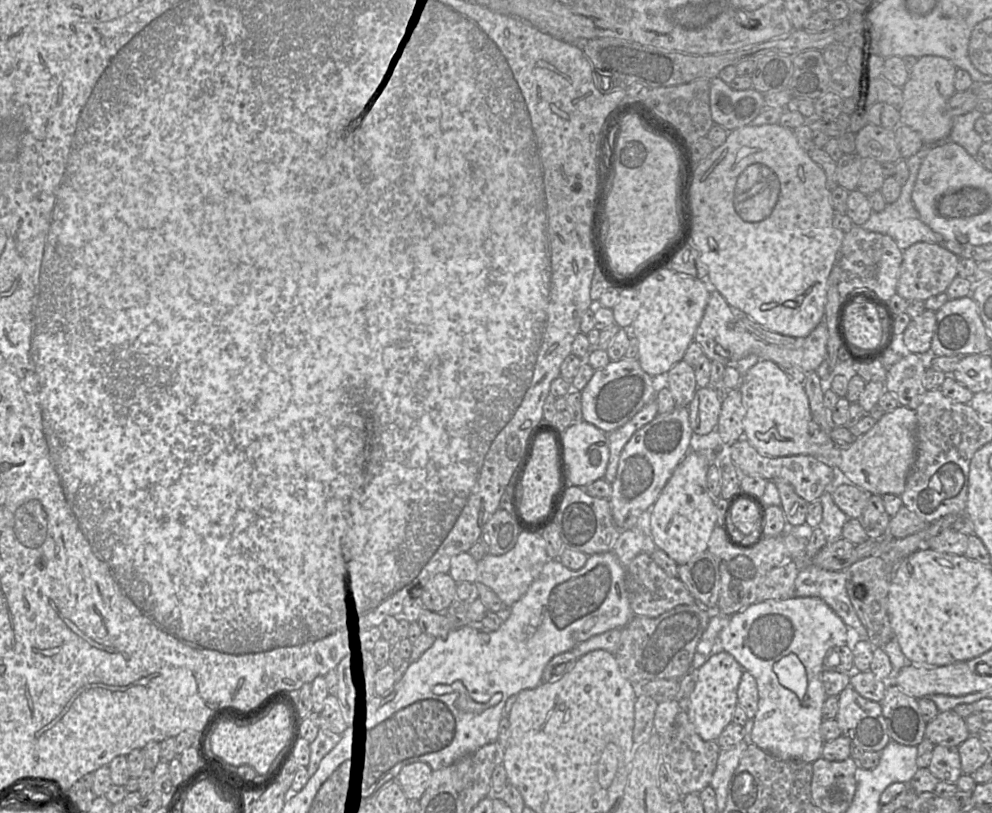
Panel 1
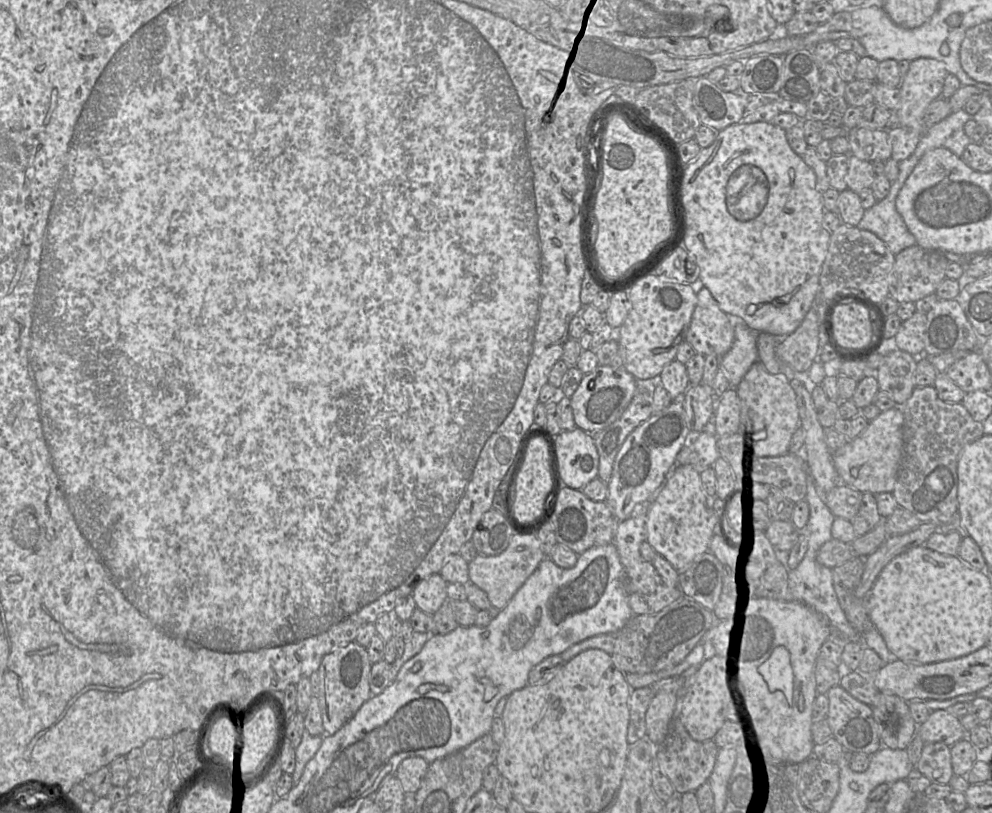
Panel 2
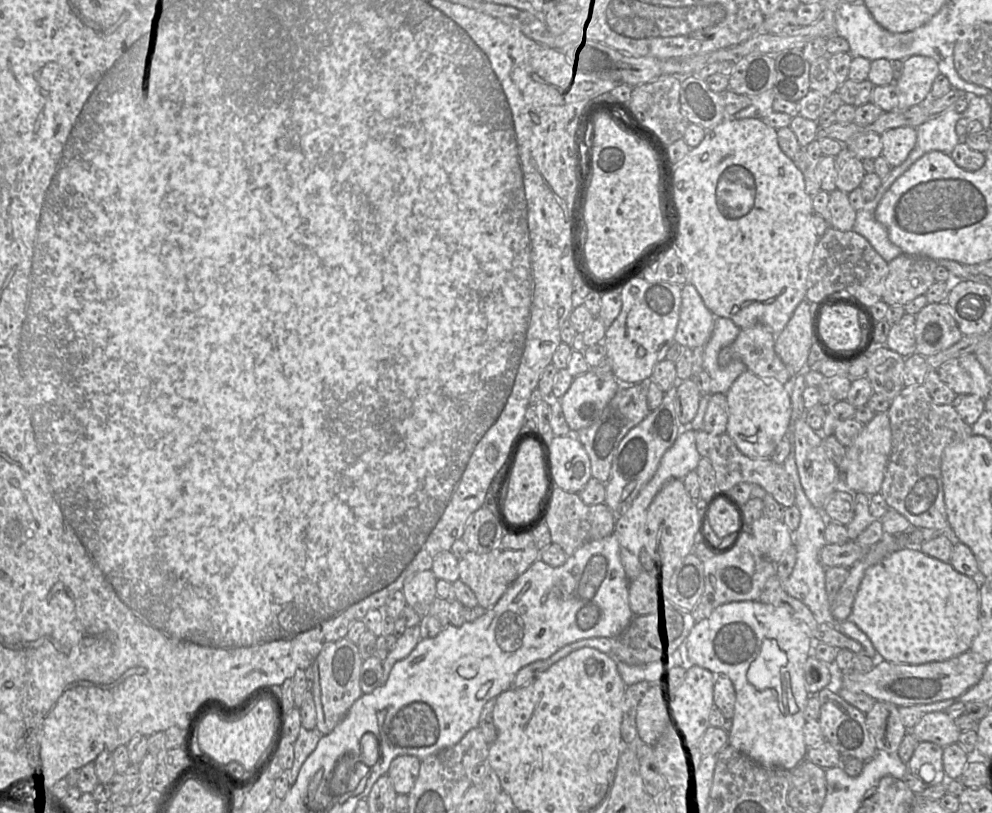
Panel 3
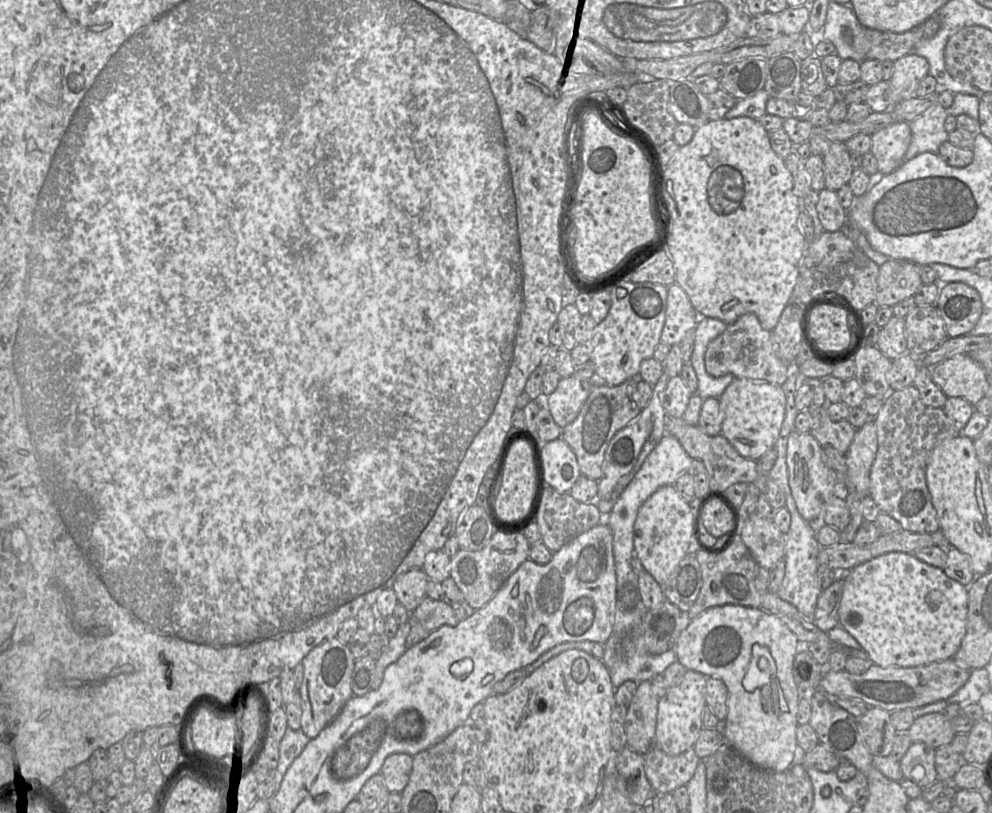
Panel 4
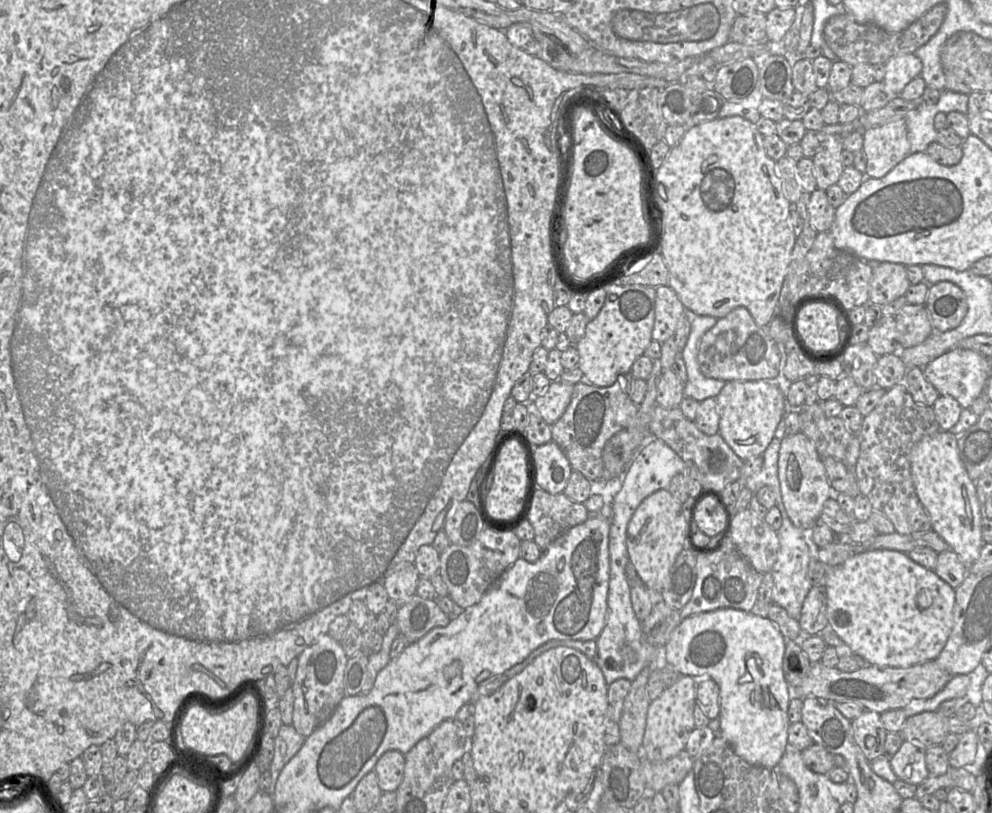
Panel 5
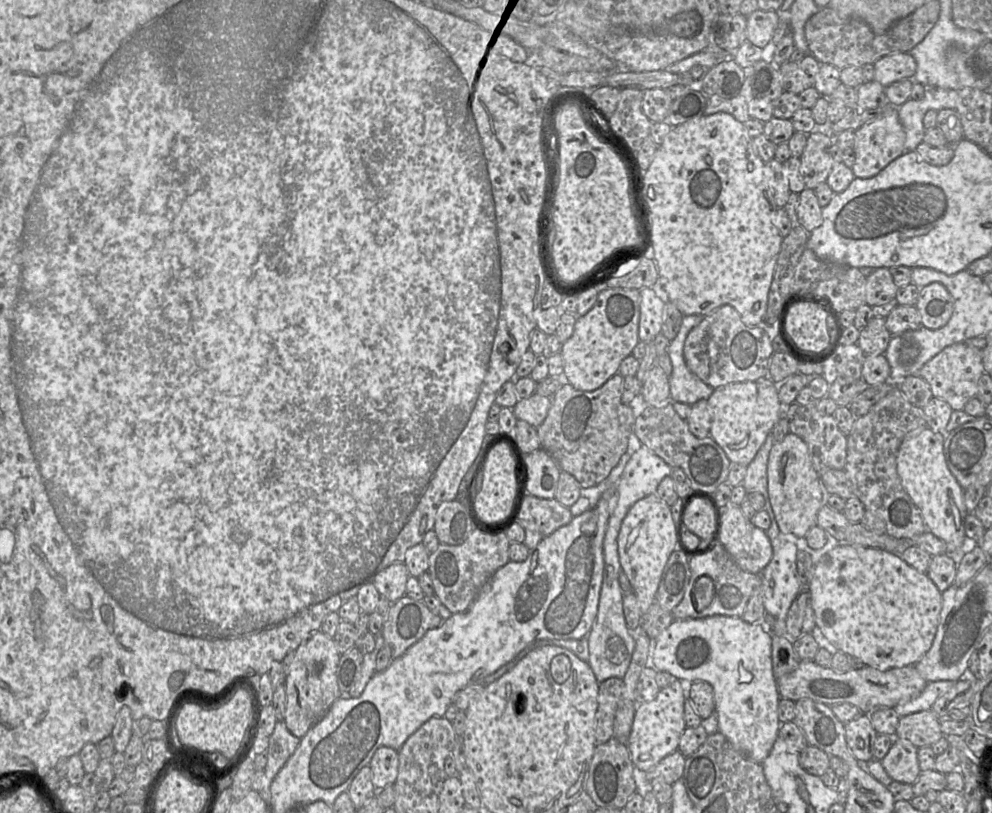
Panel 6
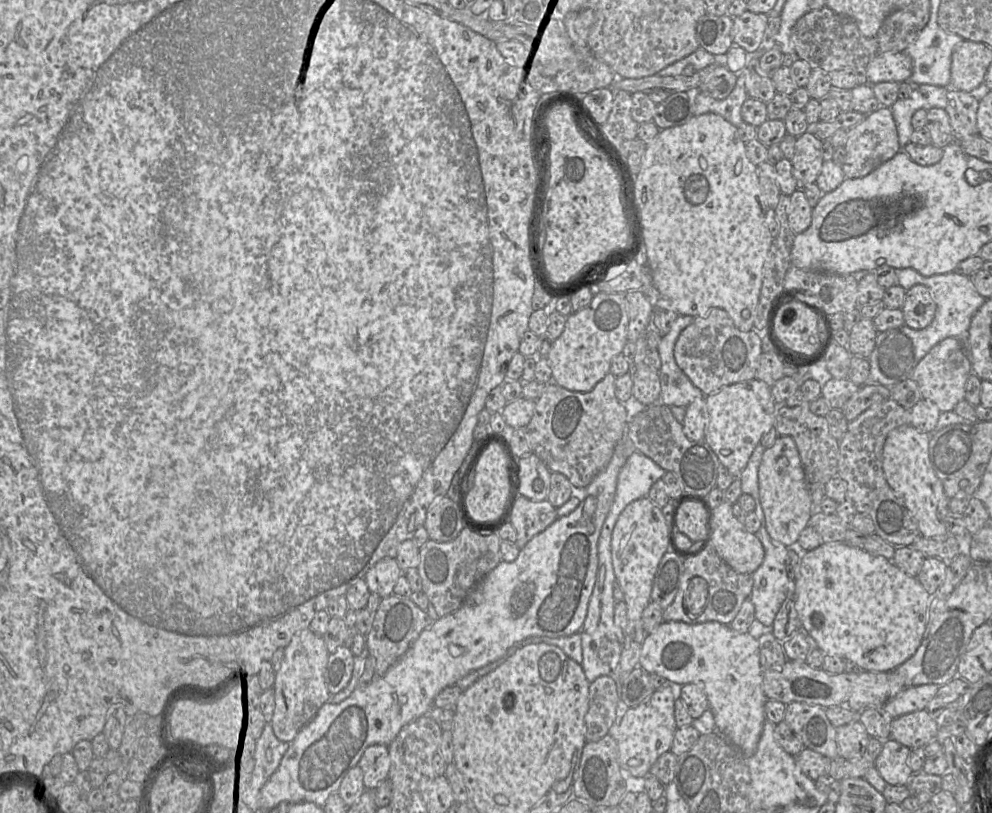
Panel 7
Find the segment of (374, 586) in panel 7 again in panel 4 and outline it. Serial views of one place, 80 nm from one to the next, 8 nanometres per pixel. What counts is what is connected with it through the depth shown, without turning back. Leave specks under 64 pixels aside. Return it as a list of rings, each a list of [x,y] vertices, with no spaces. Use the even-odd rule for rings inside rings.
[[[411,569],[399,577],[392,584],[398,602],[409,612],[413,612],[426,596],[428,576],[422,569]]]

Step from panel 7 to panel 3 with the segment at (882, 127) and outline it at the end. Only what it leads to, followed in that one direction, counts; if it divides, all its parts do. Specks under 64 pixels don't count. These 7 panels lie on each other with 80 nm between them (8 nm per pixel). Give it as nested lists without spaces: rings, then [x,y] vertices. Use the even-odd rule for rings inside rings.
[[[901,126],[880,134],[882,154],[888,164],[895,168],[905,161],[913,150],[917,140],[916,128]]]

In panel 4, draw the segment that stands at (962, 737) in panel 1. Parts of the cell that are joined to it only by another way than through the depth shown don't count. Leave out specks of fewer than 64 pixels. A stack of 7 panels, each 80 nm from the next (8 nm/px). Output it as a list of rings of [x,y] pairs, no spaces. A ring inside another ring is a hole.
[[[934,712],[916,718],[907,731],[911,740],[932,748],[949,745],[955,736],[951,720],[943,712]]]

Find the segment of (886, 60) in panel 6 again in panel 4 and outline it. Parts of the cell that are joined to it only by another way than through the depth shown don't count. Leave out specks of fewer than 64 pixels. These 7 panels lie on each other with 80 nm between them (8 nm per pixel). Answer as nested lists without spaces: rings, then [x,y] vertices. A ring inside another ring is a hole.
[[[914,52],[894,61],[889,82],[895,96],[895,104],[916,97],[919,82],[927,75],[929,75],[927,59]]]

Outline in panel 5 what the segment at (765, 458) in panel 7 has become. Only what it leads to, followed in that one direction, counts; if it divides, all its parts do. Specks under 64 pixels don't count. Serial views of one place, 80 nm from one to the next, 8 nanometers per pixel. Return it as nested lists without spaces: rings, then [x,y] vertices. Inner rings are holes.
[[[802,433],[786,435],[782,440],[778,457],[778,478],[786,513],[792,524],[799,529],[813,528],[822,513],[824,503],[830,498],[836,500],[835,491],[828,481],[822,458],[818,455],[814,443]]]

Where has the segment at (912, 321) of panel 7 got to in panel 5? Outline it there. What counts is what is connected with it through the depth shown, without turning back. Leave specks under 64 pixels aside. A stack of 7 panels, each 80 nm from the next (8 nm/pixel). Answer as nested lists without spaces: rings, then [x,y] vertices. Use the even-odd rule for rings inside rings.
[[[947,281],[929,285],[924,306],[934,332],[945,332],[958,327],[968,310],[964,291]]]

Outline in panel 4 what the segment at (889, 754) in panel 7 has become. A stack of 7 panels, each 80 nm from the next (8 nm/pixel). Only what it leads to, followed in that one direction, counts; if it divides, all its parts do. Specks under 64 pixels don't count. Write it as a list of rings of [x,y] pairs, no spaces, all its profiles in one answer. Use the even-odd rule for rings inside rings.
[[[914,742],[899,761],[903,777],[920,787],[938,779],[935,768],[935,748],[921,742]]]

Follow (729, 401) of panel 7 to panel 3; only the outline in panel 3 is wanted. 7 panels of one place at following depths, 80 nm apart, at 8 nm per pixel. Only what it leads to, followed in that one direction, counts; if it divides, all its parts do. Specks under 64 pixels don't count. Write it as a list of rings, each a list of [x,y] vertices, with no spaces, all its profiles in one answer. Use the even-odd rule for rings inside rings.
[[[745,371],[726,393],[728,423],[726,434],[737,448],[753,459],[770,459],[791,423],[791,399],[787,385],[774,378],[761,378]]]

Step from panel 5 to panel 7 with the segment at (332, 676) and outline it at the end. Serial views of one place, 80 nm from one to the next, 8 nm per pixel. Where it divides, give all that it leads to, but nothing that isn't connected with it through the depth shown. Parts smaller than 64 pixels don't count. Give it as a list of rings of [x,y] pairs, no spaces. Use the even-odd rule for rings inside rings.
[[[310,629],[302,630],[293,636],[283,649],[283,658],[275,674],[273,685],[274,711],[271,725],[275,737],[290,743],[297,733],[317,714],[318,710],[330,700],[324,673],[329,652],[322,637]]]

